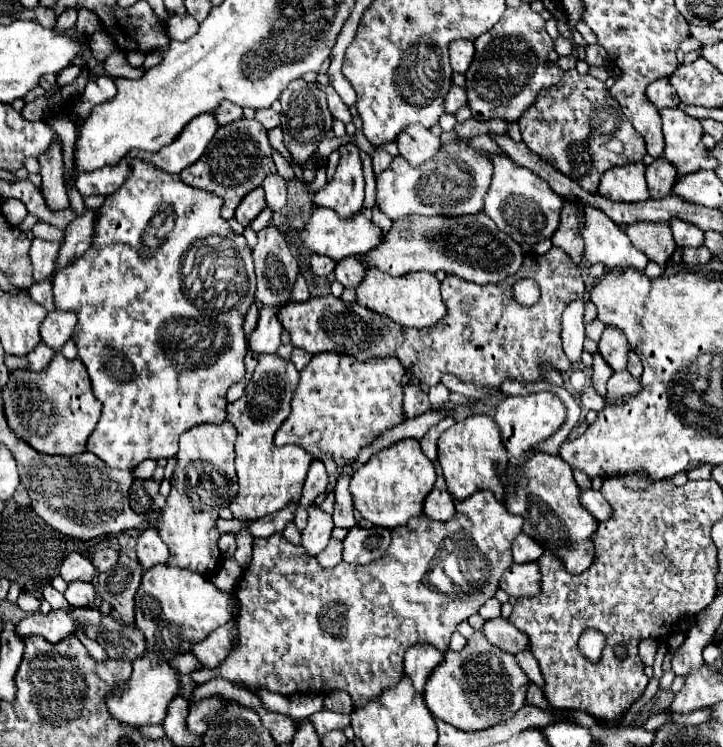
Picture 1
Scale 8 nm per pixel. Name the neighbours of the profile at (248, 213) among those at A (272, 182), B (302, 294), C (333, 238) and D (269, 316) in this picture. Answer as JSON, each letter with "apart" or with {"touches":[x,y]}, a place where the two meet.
{"A":{"touches":[264,195]},"B":"apart","C":"apart","D":"apart"}

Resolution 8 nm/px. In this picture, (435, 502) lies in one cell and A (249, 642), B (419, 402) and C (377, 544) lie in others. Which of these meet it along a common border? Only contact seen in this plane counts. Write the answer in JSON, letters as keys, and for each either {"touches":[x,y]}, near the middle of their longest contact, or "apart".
{"A":{"touches":[443,521]},"B":"apart","C":"apart"}

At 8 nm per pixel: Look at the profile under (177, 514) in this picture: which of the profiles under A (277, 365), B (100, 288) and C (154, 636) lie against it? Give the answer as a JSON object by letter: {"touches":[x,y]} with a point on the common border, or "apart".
{"A":{"touches":[234,458]},"B":{"touches":[192,427]},"C":{"touches":[187,569]}}

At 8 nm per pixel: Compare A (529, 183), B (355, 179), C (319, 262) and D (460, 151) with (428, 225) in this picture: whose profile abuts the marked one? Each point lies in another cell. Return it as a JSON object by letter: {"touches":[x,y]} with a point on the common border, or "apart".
{"A":{"touches":[499,228]},"B":"apart","C":"apart","D":{"touches":[437,214]}}

